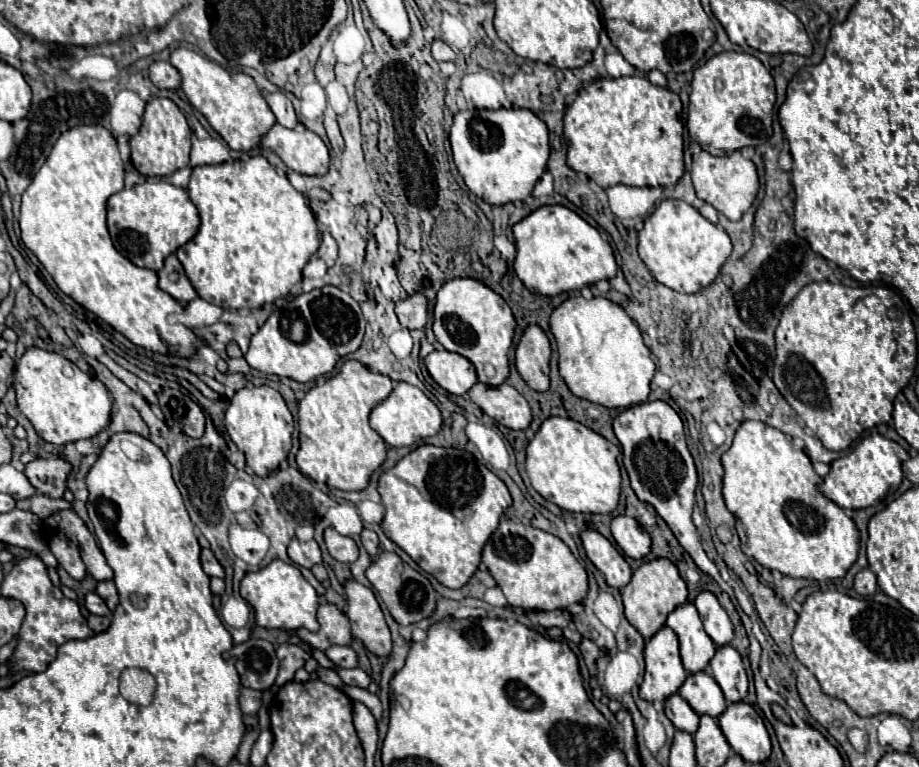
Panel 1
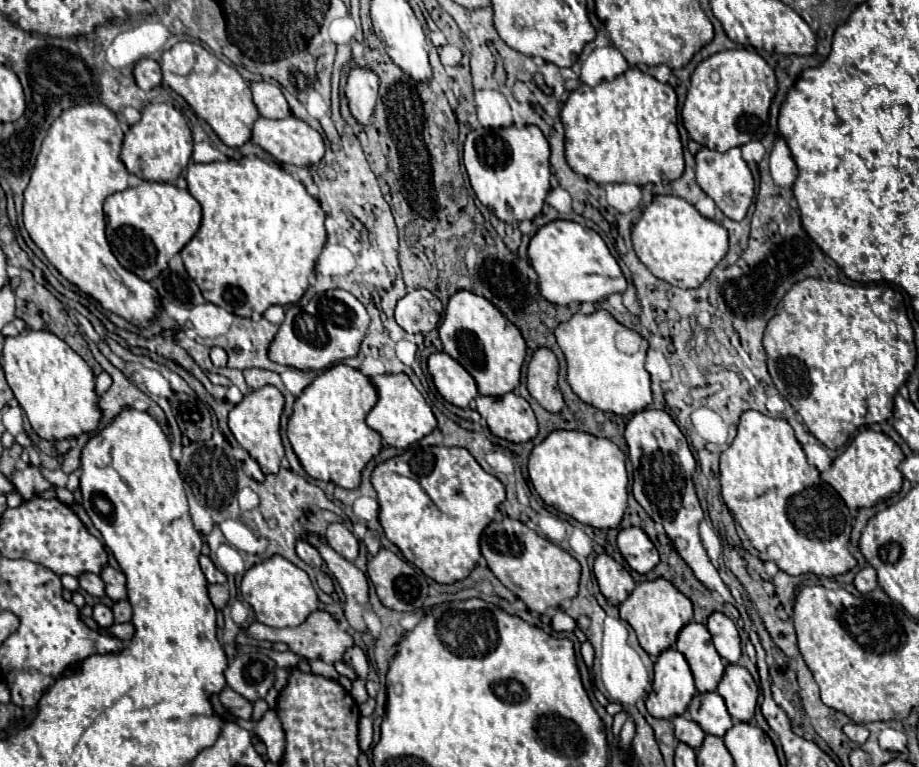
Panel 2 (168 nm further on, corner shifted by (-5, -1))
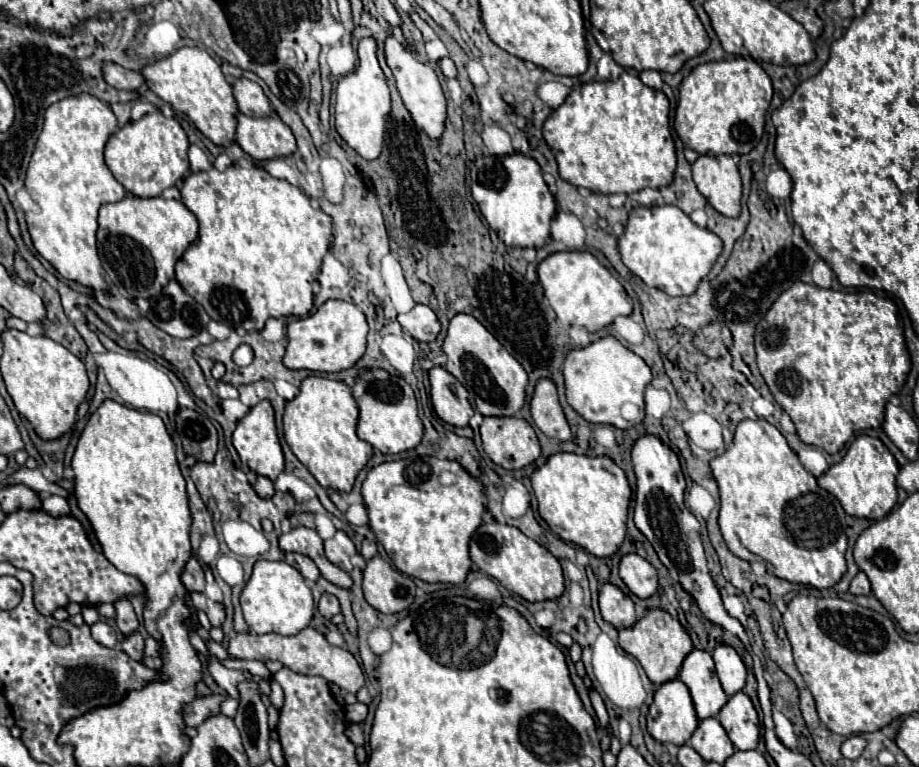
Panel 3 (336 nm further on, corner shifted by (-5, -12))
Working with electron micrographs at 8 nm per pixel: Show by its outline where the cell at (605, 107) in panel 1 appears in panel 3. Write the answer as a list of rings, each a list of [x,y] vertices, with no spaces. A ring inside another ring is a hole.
[[[623,72],[617,82],[589,82],[575,88],[547,118],[543,136],[557,158],[561,178],[597,194],[633,194],[643,188],[661,188],[671,184],[675,176],[677,156],[669,128],[669,100],[663,92],[645,86],[639,76],[631,72]]]

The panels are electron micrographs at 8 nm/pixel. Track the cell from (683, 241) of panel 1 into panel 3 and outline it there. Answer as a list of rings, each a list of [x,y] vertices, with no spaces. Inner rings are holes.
[[[637,206],[629,214],[625,234],[619,238],[623,264],[647,286],[659,288],[669,296],[691,296],[699,282],[711,272],[723,250],[723,242],[707,228],[699,228],[677,206]]]

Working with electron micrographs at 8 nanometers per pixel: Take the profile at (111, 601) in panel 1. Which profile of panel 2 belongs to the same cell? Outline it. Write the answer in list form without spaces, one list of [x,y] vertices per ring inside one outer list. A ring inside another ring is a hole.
[[[119,601],[119,603],[115,603],[115,607],[113,607],[113,615],[115,615],[115,623],[129,623],[131,617],[133,617],[131,605],[129,605],[127,601]]]

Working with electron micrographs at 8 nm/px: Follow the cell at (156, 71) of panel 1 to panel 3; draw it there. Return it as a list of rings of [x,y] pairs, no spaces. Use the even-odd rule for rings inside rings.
[[[105,64],[103,66],[103,74],[105,80],[119,90],[127,90],[127,92],[135,92],[141,84],[145,84],[143,74],[141,72],[133,72],[133,70],[125,70],[117,64]]]

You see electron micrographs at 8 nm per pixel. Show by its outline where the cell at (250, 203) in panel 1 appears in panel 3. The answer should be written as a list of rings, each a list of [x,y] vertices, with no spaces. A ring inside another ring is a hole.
[[[229,166],[225,172],[219,172],[217,168],[211,168],[207,172],[197,172],[197,174],[189,174],[185,178],[185,184],[181,188],[181,196],[183,196],[183,204],[197,216],[199,220],[199,236],[195,238],[195,242],[187,248],[187,252],[183,254],[183,258],[177,262],[175,266],[175,276],[177,282],[185,288],[185,292],[189,296],[193,296],[205,310],[207,314],[217,320],[223,322],[229,328],[243,328],[247,332],[251,330],[263,330],[265,320],[267,318],[285,318],[285,316],[305,316],[311,308],[313,308],[313,282],[317,280],[319,268],[321,268],[321,260],[329,250],[329,242],[331,242],[331,216],[327,216],[323,210],[315,210],[311,200],[297,188],[291,186],[287,180],[277,180],[273,178],[269,172],[265,172],[263,168],[257,166]]]

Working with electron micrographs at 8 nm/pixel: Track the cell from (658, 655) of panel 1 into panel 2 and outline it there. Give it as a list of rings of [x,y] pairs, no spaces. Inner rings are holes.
[[[675,649],[663,651],[655,663],[653,691],[645,701],[647,711],[655,719],[673,719],[687,711],[695,693],[697,689],[685,657]]]

